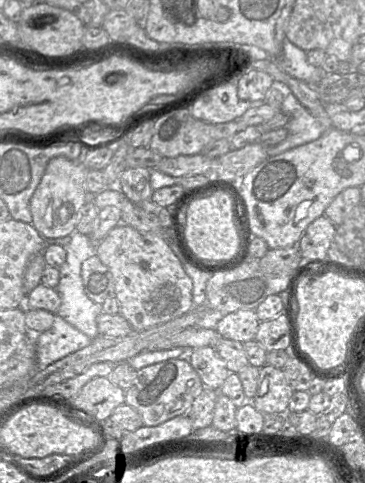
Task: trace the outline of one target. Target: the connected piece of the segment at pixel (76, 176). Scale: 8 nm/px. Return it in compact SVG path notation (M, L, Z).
M55 157L48 162L30 200L32 225L43 238L62 238L76 232L81 209L87 203L88 198L93 197L88 196L85 189L87 172L88 169L81 160L71 161L65 157Z

